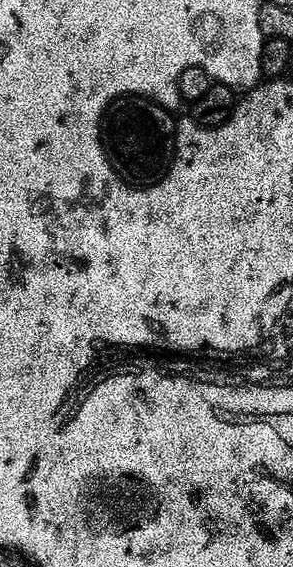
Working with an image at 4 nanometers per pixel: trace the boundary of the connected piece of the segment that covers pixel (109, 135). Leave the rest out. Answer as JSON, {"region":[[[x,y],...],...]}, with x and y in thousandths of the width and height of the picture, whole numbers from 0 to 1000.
{"region":[[[451,168],[386,178],[352,201],[341,247],[399,309],[454,330],[502,330],[560,317],[601,273],[604,219],[577,194],[515,175]]]}

